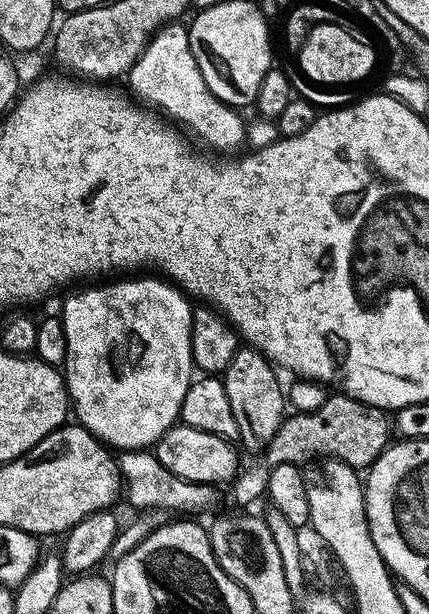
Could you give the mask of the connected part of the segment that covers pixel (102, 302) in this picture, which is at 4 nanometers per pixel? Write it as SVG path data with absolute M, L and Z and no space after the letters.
M118 278L113 282L98 282L93 286L83 287L86 288L83 292L74 292L67 298L66 305L63 306L62 314L60 314L62 330L66 335L64 379L66 390L70 393L73 415L76 417L77 423L81 424L83 428L87 428L93 436L102 441L103 445L110 447L111 444L112 447L118 448L117 450L122 452L140 452L153 449L159 440L167 436L181 421L184 398L188 398L188 390L196 379L194 355L192 354L192 322L194 321L195 305L191 303L181 288L175 288L165 279L138 279L142 278Z

